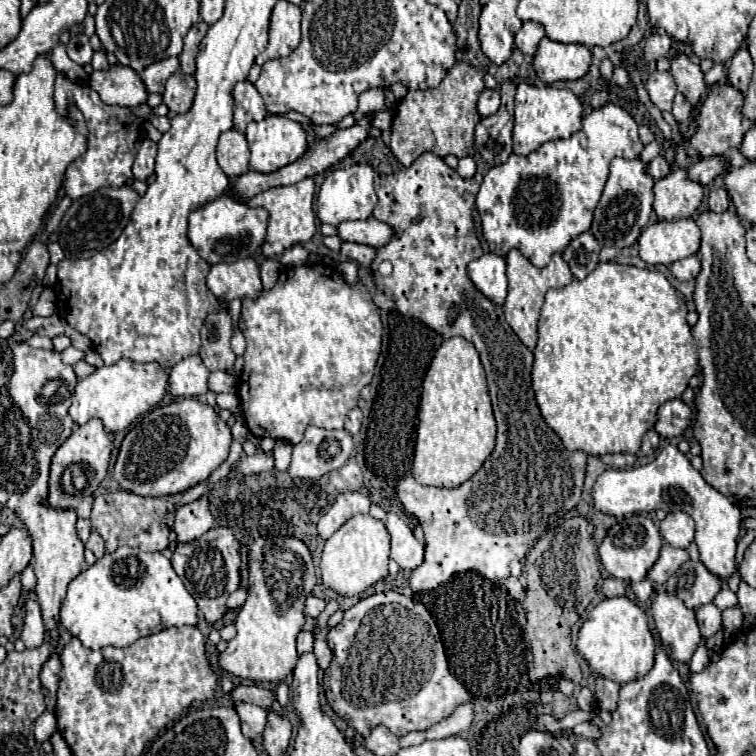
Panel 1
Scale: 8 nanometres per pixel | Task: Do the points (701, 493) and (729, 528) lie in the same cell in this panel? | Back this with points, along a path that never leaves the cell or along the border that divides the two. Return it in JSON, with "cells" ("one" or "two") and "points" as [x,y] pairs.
{"cells":"one","points":[[708,512]]}

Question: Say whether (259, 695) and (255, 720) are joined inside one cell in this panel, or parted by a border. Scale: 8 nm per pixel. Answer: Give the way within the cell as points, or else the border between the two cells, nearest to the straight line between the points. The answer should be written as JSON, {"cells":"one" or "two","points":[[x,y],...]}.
{"cells":"two","points":[[235,704],[237,704],[238,702],[254,703],[255,705],[259,705],[259,707],[263,707],[263,709],[268,710]]}

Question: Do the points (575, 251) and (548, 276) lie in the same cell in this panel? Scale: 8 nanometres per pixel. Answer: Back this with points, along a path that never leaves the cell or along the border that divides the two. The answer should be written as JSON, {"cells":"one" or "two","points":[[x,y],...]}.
{"cells":"two","points":[[562,253],[563,259],[571,268],[571,273],[573,273],[574,278]]}

